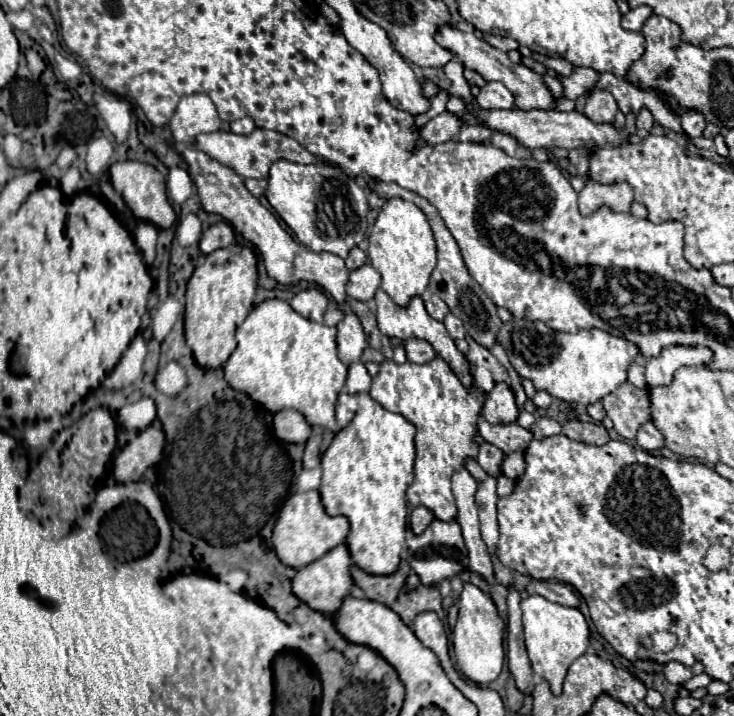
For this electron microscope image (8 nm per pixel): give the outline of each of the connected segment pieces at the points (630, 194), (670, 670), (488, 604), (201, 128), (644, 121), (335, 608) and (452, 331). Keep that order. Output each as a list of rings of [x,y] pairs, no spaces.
[[[592,179],[586,181],[586,187],[578,193],[578,205],[582,215],[596,211],[600,205],[612,207],[612,211],[630,211],[634,201],[634,191],[628,183],[596,183]]]
[[[670,661],[670,663],[664,665],[664,675],[666,675],[666,679],[668,679],[670,683],[674,683],[674,685],[682,685],[684,681],[692,679],[690,667],[686,667],[686,665],[682,665],[682,663],[676,663],[676,661]]]
[[[466,583],[462,597],[460,597],[460,613],[458,623],[452,631],[452,643],[456,653],[456,663],[460,671],[478,685],[488,685],[490,681],[498,679],[504,667],[504,633],[502,633],[502,619],[496,611],[494,601],[482,593],[478,587]]]
[[[202,93],[182,97],[176,107],[176,113],[170,119],[174,141],[188,147],[196,143],[196,137],[200,133],[218,131],[220,125],[222,121],[218,117],[216,105],[212,103],[212,99],[208,99],[208,95]]]
[[[648,109],[640,111],[640,113],[638,113],[638,119],[636,119],[636,127],[638,127],[640,131],[650,131],[652,125],[654,125],[654,117],[652,117],[652,113],[650,113]]]
[[[346,545],[334,547],[332,551],[328,551],[328,555],[322,555],[308,567],[296,571],[296,577],[292,579],[292,593],[300,601],[304,601],[310,609],[314,609],[322,615],[334,615],[340,611],[342,599],[348,597],[350,589],[354,587],[352,575],[350,575],[350,565],[352,565],[352,559],[350,559],[348,547]]]
[[[448,313],[448,315],[446,315],[444,325],[446,325],[448,335],[450,335],[452,339],[464,339],[464,337],[466,337],[466,329],[464,329],[462,321],[460,321],[454,313]]]

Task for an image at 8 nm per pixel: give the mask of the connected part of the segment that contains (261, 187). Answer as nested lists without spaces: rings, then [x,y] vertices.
[[[244,179],[244,185],[246,189],[254,195],[254,197],[262,197],[266,187],[268,187],[268,181],[266,179]]]

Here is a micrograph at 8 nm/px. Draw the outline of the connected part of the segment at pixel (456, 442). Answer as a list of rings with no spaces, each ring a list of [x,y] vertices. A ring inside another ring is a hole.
[[[436,357],[434,361],[430,361],[428,365],[416,365],[416,363],[404,363],[398,365],[394,361],[384,361],[380,365],[378,375],[372,379],[372,389],[370,389],[372,399],[376,399],[382,407],[386,407],[388,411],[400,413],[404,415],[410,423],[416,425],[416,461],[414,461],[414,481],[408,487],[408,501],[412,507],[424,505],[428,507],[436,519],[456,519],[458,511],[456,511],[456,501],[452,497],[452,475],[460,469],[466,467],[466,457],[474,457],[476,459],[476,451],[480,449],[478,443],[474,441],[474,437],[478,435],[478,427],[476,421],[482,415],[482,407],[484,407],[484,395],[482,391],[478,391],[476,385],[472,385],[472,391],[464,391],[464,387],[460,387],[460,379],[456,379],[456,373],[448,367],[448,363],[440,357]]]

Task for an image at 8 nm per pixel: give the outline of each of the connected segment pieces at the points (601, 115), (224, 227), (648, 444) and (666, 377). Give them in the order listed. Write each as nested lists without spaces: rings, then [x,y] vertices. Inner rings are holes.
[[[610,91],[590,93],[586,107],[584,107],[584,115],[596,123],[612,123],[616,111],[618,111],[618,107],[616,107],[616,101],[612,99]]]
[[[220,221],[216,225],[212,225],[210,229],[206,229],[202,233],[202,239],[200,239],[200,251],[204,255],[216,251],[216,249],[222,249],[222,247],[228,247],[234,243],[234,229],[230,223],[226,221]]]
[[[652,421],[644,423],[644,425],[638,429],[636,443],[638,443],[642,449],[646,449],[646,451],[656,451],[656,449],[666,447],[664,435],[660,435],[660,429],[658,429]]]
[[[672,345],[666,347],[660,357],[646,359],[646,383],[648,387],[666,387],[672,383],[676,371],[680,367],[692,367],[708,363],[712,357],[712,351],[706,347],[682,347]]]

